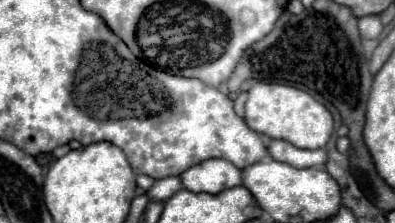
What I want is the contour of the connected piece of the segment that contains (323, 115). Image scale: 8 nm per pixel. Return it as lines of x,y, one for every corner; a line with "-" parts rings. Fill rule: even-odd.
259,80
248,91
244,119
256,133
272,139
284,139
300,149
322,149
334,131
332,113
322,103
318,103
306,91
296,89
294,85
276,81

